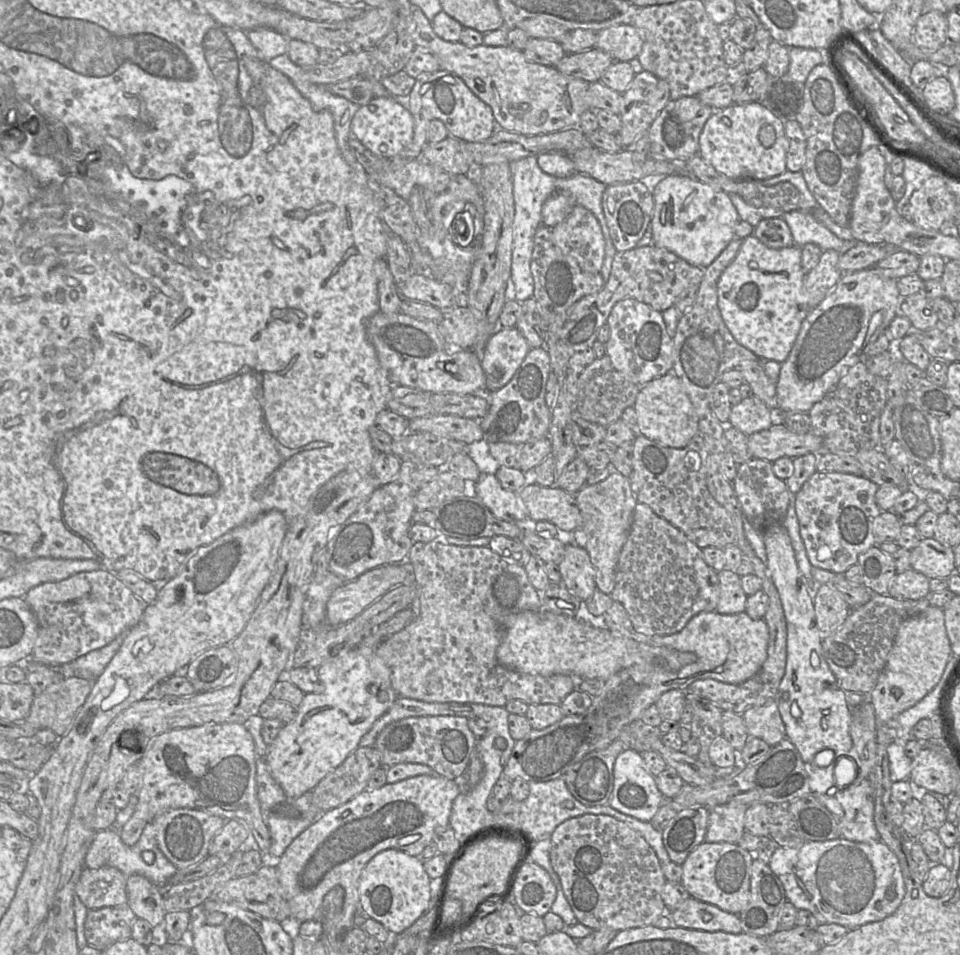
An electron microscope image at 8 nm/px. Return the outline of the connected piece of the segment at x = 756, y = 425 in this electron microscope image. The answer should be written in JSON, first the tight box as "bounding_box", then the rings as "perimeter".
{"bounding_box":[729,395,775,436],"perimeter":[[[753,395],[731,407],[729,424],[749,436],[769,428],[775,420],[775,412]]]}

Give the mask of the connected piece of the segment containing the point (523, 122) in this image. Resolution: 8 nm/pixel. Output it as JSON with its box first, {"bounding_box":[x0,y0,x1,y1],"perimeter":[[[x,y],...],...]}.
{"bounding_box":[412,7,590,136],"perimeter":[[[414,7],[412,16],[416,48],[433,54],[441,70],[459,76],[480,100],[491,107],[500,129],[537,136],[579,127],[581,115],[589,109],[585,95],[590,83],[566,77],[555,67],[530,62],[523,51],[508,46],[470,48],[461,41],[445,41],[434,32],[432,22],[420,8]]]}

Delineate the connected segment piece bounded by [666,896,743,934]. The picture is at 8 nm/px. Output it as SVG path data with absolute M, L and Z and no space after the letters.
M692 896L666 914L669 914L678 927L733 934L743 932L738 914L722 910L714 904L697 900Z

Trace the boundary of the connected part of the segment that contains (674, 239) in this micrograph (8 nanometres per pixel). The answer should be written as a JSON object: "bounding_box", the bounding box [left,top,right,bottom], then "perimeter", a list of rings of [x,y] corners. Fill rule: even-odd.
{"bounding_box":[650,175,740,267],"perimeter":[[[667,175],[654,188],[654,213],[650,228],[654,245],[666,248],[697,267],[709,266],[735,238],[735,227],[740,220],[728,193],[712,187],[691,175]]]}

